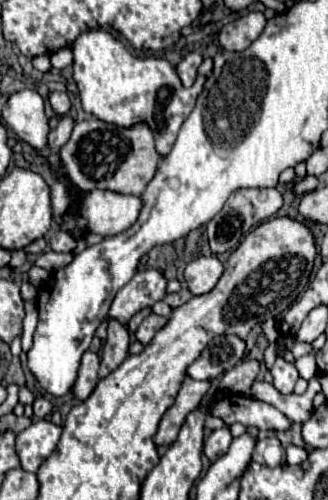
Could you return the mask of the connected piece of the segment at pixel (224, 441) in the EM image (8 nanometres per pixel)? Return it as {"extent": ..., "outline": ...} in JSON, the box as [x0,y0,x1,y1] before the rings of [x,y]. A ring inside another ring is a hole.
{"extent":[204,426,232,462],"outline":[[[224,426],[224,428],[218,428],[218,430],[214,430],[210,436],[208,436],[208,440],[206,440],[206,444],[204,444],[204,454],[210,458],[210,462],[214,462],[214,460],[218,460],[222,454],[226,454],[226,450],[230,448],[230,442],[232,442],[232,434],[230,434],[230,428],[228,426]]]}

